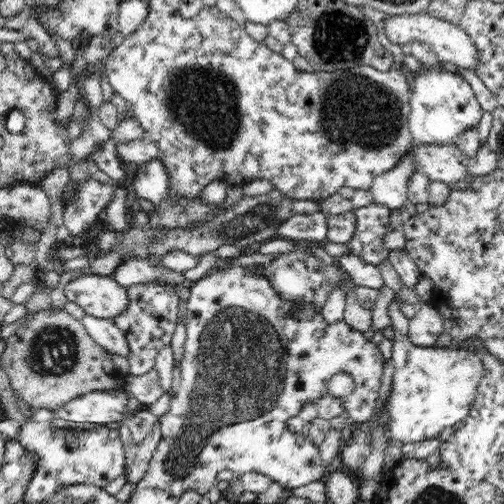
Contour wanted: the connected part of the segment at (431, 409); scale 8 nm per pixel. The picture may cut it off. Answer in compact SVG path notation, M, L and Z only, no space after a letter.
M390 312L388 316L395 332L391 349L395 370L388 402L390 424L385 432L401 444L436 437L446 426L453 427L469 415L484 375L482 359L463 343L454 348L414 346L408 340L410 321L405 316L402 320L396 314L390 316Z

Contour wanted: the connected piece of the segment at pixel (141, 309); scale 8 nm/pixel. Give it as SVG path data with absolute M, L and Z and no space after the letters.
M132 284L125 288L126 299L128 299L126 310L120 312L118 316L114 316L112 322L126 336L127 359L130 368L128 374L140 376L155 367L158 361L156 354L172 340L172 334L177 325L179 297L176 291L164 284Z

